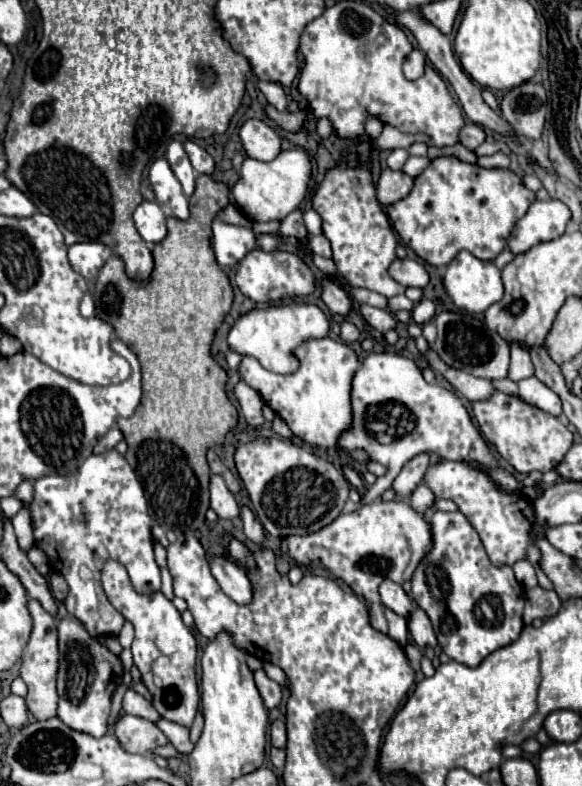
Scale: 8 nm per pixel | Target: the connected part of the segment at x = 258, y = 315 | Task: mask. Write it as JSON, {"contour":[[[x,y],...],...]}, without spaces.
{"contour":[[[288,301],[268,307],[254,307],[244,313],[230,329],[228,345],[240,355],[256,357],[262,367],[274,373],[294,373],[298,369],[298,361],[292,357],[292,349],[308,339],[326,337],[330,329],[326,313],[316,303]]]}

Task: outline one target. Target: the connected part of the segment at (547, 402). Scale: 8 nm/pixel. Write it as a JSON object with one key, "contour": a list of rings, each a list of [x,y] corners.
{"contour":[[[528,377],[528,379],[518,381],[518,387],[520,387],[520,397],[526,403],[536,405],[538,409],[552,413],[556,417],[561,414],[562,407],[558,395],[548,389],[546,385],[542,385],[542,381],[538,381],[536,377]]]}

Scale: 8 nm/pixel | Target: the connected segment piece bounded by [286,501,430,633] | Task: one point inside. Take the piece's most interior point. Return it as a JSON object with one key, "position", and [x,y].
{"position":[377,540]}

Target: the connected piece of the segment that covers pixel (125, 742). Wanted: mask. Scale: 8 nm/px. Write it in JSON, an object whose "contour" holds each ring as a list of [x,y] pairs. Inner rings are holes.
{"contour":[[[122,715],[114,725],[114,735],[128,753],[140,755],[168,743],[166,735],[156,727],[156,723],[134,715]]]}

